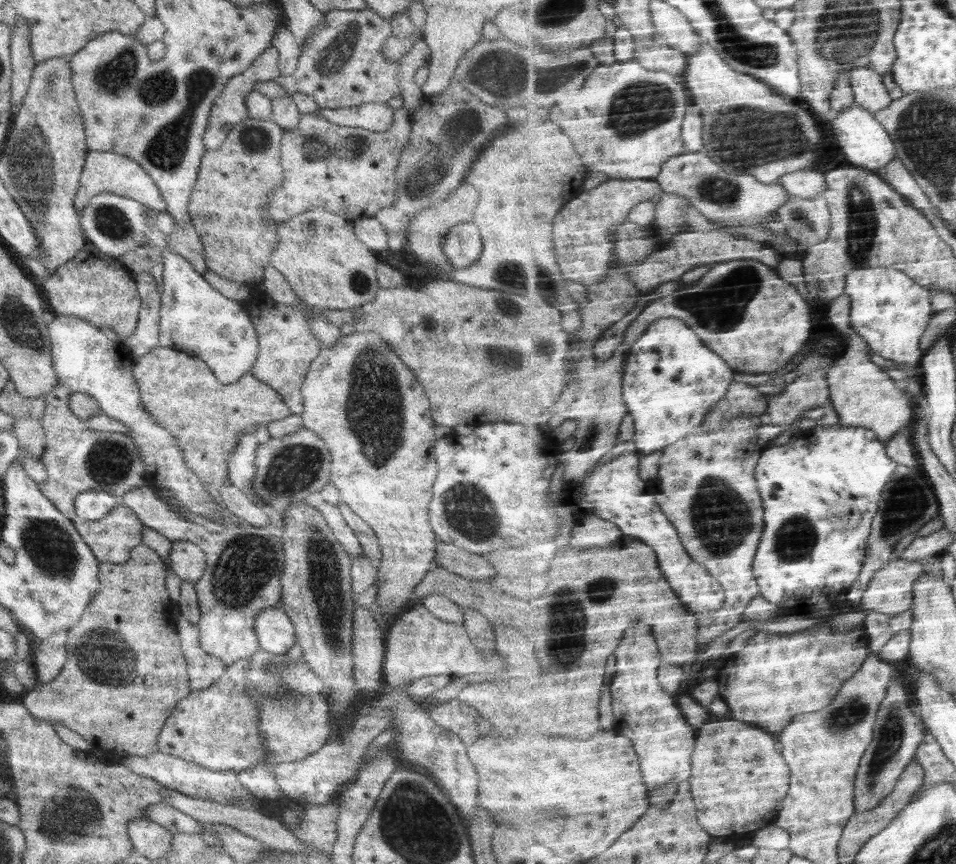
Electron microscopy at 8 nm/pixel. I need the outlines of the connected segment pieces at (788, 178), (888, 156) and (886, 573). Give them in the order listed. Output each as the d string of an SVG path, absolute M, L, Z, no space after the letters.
M816 168L785 175L780 184L784 185L792 196L804 198L818 198L822 194L825 195L829 185L827 174Z
M854 104L852 108L844 110L842 114L834 115L832 126L843 153L856 167L878 172L900 158L895 140L892 139L887 127L876 118L874 112L867 108Z
M897 558L876 572L874 582L863 595L862 608L900 616L915 608L916 586L927 574L922 562Z

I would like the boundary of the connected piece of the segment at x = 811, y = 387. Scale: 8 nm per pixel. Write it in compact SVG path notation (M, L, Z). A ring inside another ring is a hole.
M818 370L814 374L797 377L782 394L768 395L762 399L768 402L764 424L790 430L804 412L832 403L832 393L826 372Z

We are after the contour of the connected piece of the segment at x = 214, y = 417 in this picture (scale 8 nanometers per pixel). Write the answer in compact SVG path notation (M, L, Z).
M160 345L134 358L132 376L138 384L142 408L172 434L186 466L211 491L231 482L228 460L236 452L240 436L254 435L258 426L284 420L291 414L280 394L251 373L232 384L222 384L204 361Z

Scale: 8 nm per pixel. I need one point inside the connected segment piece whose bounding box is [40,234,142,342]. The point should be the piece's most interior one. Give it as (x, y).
(92, 286)

